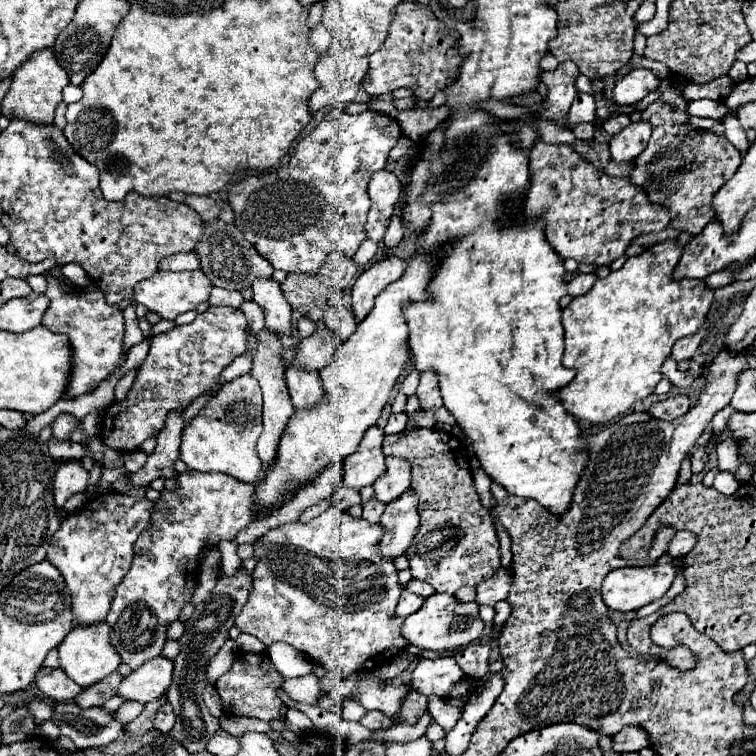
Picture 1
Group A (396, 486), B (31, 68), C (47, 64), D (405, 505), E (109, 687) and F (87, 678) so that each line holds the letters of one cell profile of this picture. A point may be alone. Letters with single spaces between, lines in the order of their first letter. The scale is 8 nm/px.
A
B C
D
E
F

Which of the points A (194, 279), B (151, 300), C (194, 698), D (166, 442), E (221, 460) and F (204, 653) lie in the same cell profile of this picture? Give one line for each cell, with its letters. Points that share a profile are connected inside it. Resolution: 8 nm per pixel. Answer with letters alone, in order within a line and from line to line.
A B
C F
D
E

